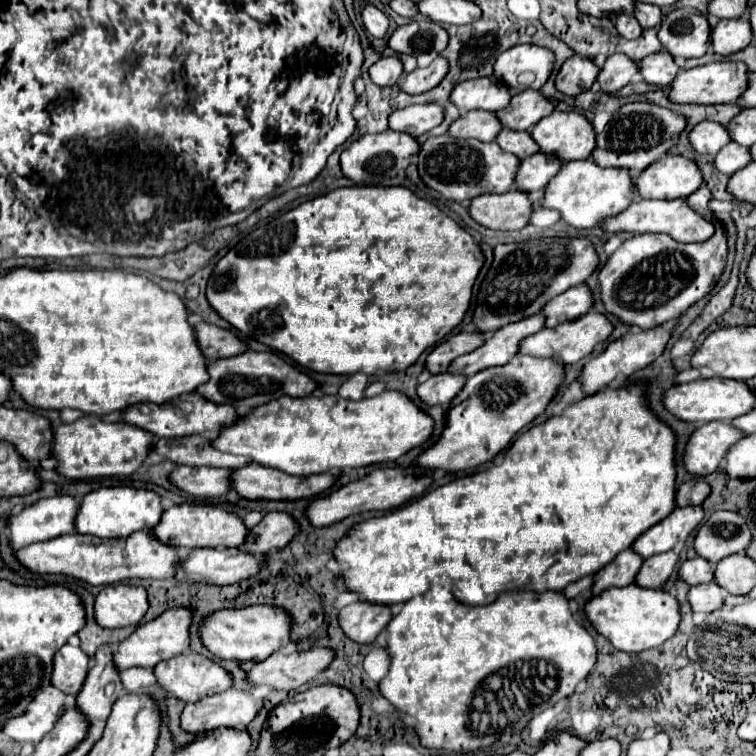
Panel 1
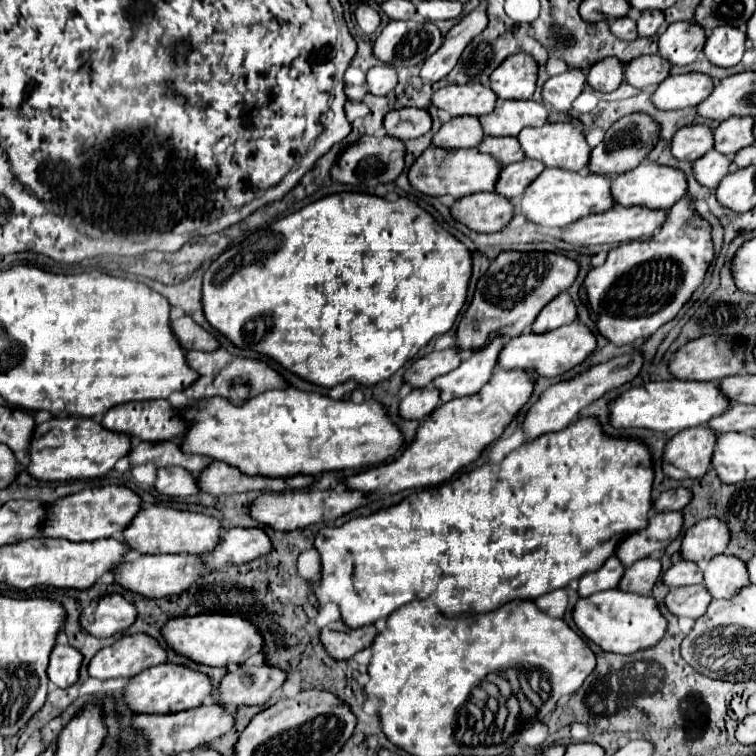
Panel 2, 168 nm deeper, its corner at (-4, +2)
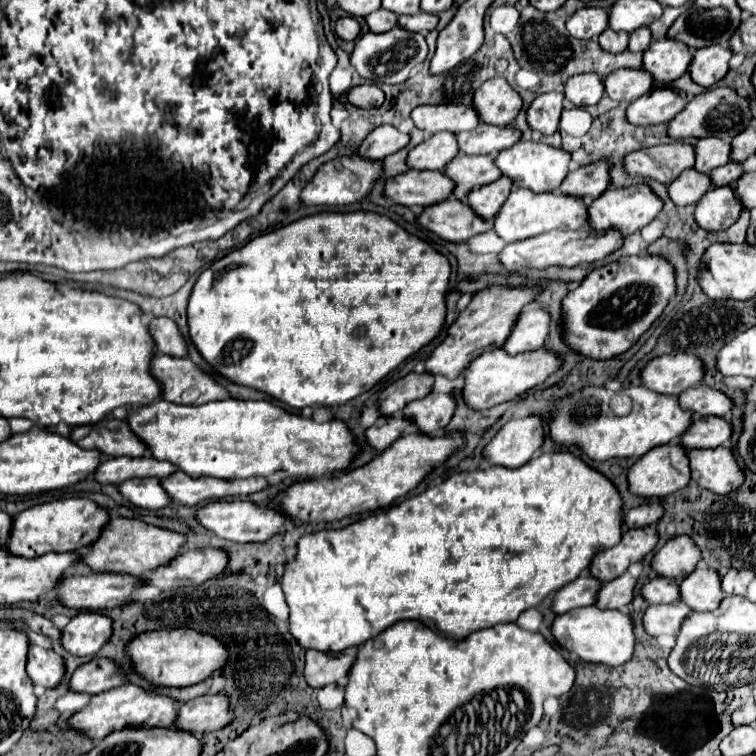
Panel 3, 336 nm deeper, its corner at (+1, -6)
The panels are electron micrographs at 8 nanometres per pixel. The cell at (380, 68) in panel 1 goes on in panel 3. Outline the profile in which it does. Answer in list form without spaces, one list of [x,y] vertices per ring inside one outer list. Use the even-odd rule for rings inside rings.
[[[364,83],[364,85],[352,87],[348,91],[348,101],[356,107],[362,107],[362,109],[380,107],[384,103],[384,91],[372,83]]]

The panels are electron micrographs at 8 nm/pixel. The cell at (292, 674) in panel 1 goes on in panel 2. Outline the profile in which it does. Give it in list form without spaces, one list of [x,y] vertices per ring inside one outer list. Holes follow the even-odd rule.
[[[241,667],[239,671],[227,673],[223,677],[221,685],[217,687],[219,695],[215,697],[215,703],[225,709],[263,705],[273,697],[285,679],[287,675],[275,667]]]

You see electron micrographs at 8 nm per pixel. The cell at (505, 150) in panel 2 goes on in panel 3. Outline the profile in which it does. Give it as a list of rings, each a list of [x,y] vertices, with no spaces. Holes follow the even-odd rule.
[[[458,153],[444,169],[444,173],[456,181],[454,197],[464,199],[474,187],[492,183],[502,177],[494,163],[494,155],[466,155]]]

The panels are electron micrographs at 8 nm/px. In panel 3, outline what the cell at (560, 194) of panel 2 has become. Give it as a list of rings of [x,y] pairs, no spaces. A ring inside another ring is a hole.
[[[514,189],[494,219],[496,233],[506,241],[522,241],[552,229],[580,229],[588,225],[588,207],[584,199],[566,195],[562,191],[534,193],[530,189]]]

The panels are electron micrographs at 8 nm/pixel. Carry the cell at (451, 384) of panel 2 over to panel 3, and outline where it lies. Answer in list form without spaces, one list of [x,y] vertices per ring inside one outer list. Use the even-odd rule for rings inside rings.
[[[432,391],[426,397],[416,399],[414,403],[408,403],[402,409],[406,417],[416,419],[420,431],[424,433],[440,433],[454,417],[454,411],[456,411],[454,391],[448,391],[448,393]]]

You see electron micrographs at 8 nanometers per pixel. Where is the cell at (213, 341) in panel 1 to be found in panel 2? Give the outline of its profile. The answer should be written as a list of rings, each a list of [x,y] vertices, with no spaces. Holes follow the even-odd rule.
[[[179,317],[171,321],[171,329],[173,335],[177,337],[181,349],[185,351],[215,351],[217,349],[217,341],[213,335],[209,335],[205,329],[201,329],[191,317]]]

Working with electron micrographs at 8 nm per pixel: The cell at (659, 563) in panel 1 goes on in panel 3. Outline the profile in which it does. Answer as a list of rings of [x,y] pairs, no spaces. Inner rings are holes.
[[[628,571],[624,575],[620,575],[620,577],[604,583],[602,589],[600,589],[600,593],[598,593],[596,607],[626,611],[628,603],[632,603],[632,599],[634,599],[636,583],[638,583],[638,579],[632,577]]]

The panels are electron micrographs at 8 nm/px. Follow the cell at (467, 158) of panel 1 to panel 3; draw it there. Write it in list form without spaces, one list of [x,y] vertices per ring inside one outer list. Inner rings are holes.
[[[410,169],[386,181],[386,195],[400,205],[430,207],[446,201],[454,191],[454,181],[444,171]]]

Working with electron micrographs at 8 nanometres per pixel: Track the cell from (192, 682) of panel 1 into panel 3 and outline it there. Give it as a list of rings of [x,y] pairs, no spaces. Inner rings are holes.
[[[128,683],[124,687],[116,687],[116,689],[104,691],[100,695],[94,695],[88,707],[84,707],[82,711],[78,711],[76,715],[70,717],[70,723],[76,729],[90,735],[92,739],[102,739],[108,733],[112,733],[120,727],[130,727],[130,725],[134,725],[134,727],[144,727],[144,725],[172,727],[176,717],[178,717],[178,701],[176,699]]]

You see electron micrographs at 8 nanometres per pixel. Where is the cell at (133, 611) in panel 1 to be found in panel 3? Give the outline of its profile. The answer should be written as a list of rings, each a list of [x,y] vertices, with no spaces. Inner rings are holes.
[[[80,611],[62,629],[62,645],[72,655],[94,657],[112,637],[112,619],[96,611]]]

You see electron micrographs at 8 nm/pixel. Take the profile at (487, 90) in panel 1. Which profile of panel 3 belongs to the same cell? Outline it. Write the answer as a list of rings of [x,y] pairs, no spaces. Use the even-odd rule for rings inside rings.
[[[438,103],[438,105],[420,105],[412,111],[412,121],[420,129],[428,129],[432,133],[438,131],[470,131],[480,123],[478,111],[470,105],[456,103]]]

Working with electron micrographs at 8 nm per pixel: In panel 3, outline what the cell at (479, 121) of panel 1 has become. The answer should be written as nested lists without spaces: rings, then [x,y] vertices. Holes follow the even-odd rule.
[[[440,131],[432,135],[432,139],[416,145],[408,155],[408,167],[412,169],[438,169],[442,171],[456,155],[458,155],[458,139],[456,133]]]

